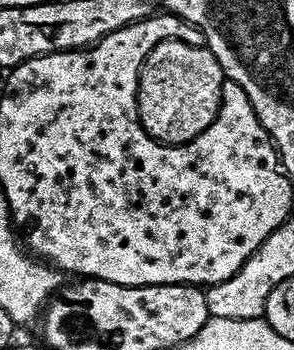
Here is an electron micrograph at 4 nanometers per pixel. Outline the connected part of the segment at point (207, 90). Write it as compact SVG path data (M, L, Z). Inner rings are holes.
M162 40L141 65L137 83L137 115L151 138L182 145L202 134L215 121L222 101L225 73L205 45Z

